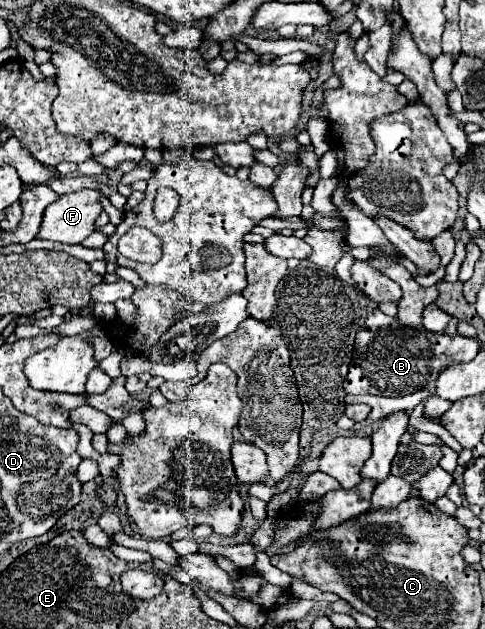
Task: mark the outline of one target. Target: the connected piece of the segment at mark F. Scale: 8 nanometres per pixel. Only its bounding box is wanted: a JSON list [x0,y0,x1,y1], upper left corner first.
[37,188,101,244]

